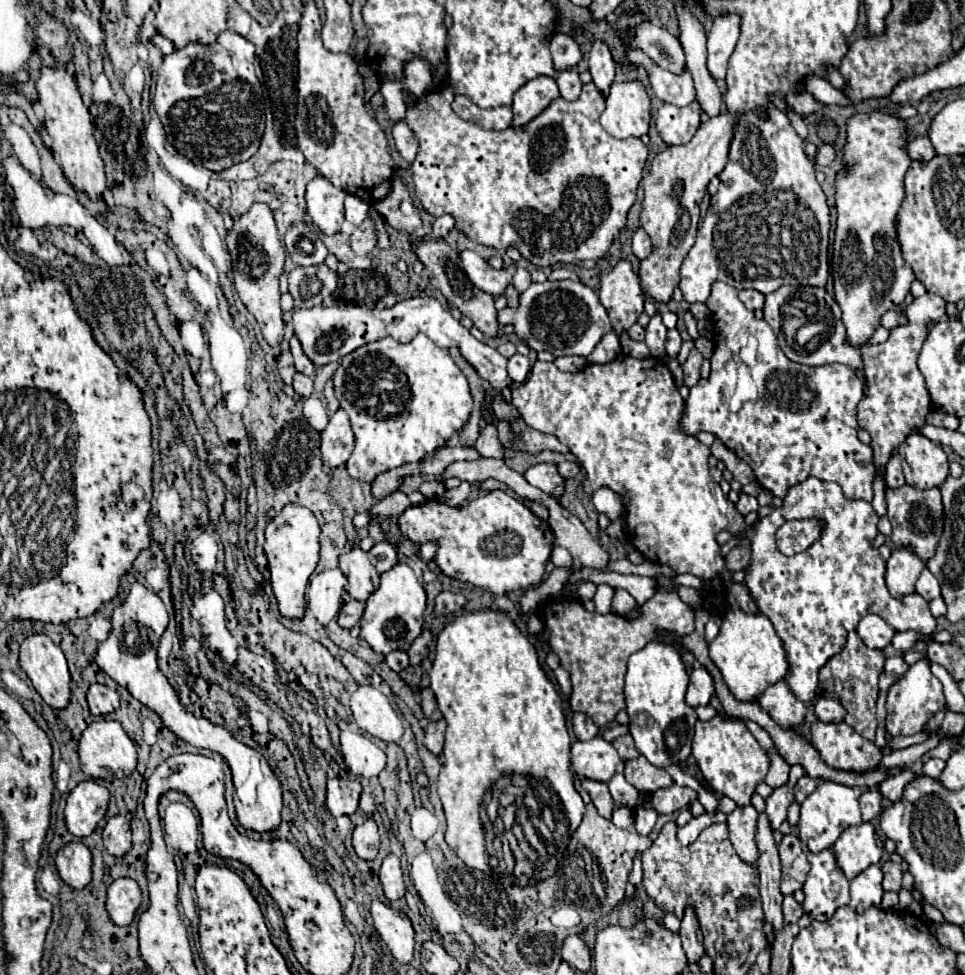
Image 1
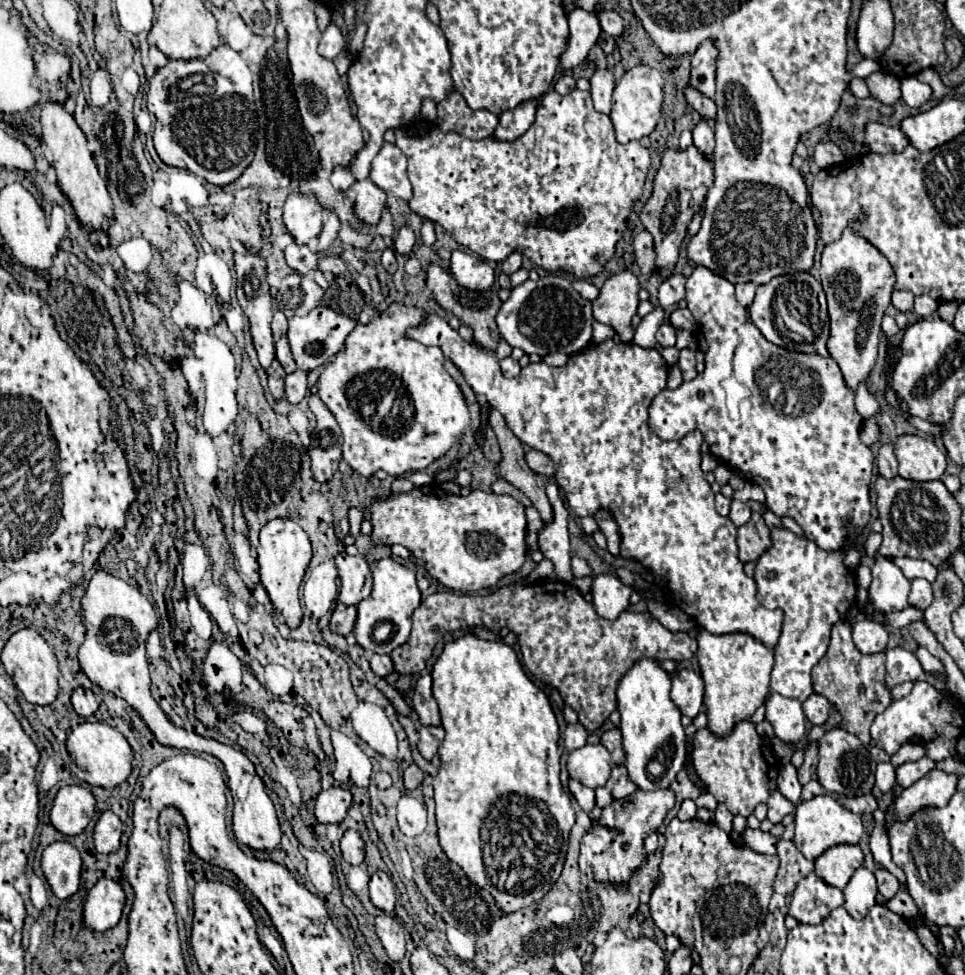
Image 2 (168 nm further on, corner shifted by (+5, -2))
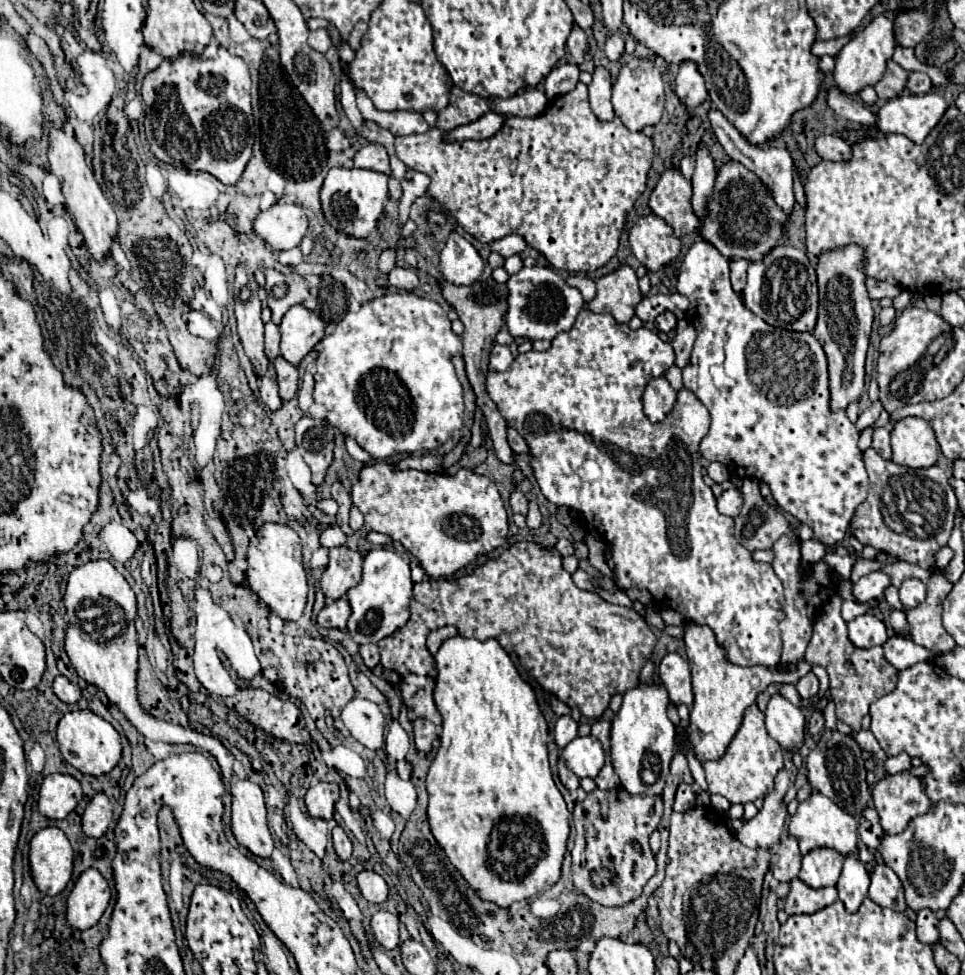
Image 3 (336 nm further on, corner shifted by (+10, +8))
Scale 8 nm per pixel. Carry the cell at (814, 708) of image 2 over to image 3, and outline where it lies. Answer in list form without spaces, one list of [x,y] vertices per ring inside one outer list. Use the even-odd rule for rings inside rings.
[[[808,672],[806,676],[802,676],[800,680],[798,680],[798,684],[796,684],[796,690],[798,690],[798,694],[800,694],[800,698],[808,704],[816,694],[818,694],[818,686],[820,686],[820,682],[818,682],[818,678],[812,674],[812,672]]]

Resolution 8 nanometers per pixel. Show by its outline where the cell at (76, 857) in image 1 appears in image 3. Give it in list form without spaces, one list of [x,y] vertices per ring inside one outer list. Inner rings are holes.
[[[44,828],[30,842],[32,878],[42,894],[60,894],[72,878],[72,846],[60,828]]]

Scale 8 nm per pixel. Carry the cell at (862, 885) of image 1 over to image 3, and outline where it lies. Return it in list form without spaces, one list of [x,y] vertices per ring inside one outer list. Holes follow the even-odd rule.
[[[846,856],[836,888],[848,912],[856,912],[860,908],[862,900],[868,896],[868,886],[870,886],[870,876],[864,864],[854,856]]]

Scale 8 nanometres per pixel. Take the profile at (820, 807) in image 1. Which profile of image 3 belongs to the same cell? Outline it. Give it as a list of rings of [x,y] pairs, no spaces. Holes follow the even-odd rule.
[[[812,792],[808,800],[800,802],[796,814],[790,818],[788,830],[800,842],[802,854],[808,854],[814,848],[828,846],[828,848],[836,848],[838,852],[848,856],[852,850],[856,850],[856,842],[858,842],[858,822],[856,822],[856,818],[852,814],[844,812],[834,802],[830,802],[830,798],[826,798],[824,794],[818,794],[818,792]]]

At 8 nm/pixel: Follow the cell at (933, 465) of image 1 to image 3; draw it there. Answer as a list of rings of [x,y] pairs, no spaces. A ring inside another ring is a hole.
[[[922,418],[898,420],[892,428],[892,460],[908,468],[928,468],[938,460],[932,426]]]

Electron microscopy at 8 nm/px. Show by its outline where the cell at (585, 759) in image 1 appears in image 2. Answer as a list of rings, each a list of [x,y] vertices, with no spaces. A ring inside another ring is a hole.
[[[585,744],[569,754],[567,770],[571,778],[577,778],[589,788],[605,786],[611,774],[611,756],[601,744]]]

